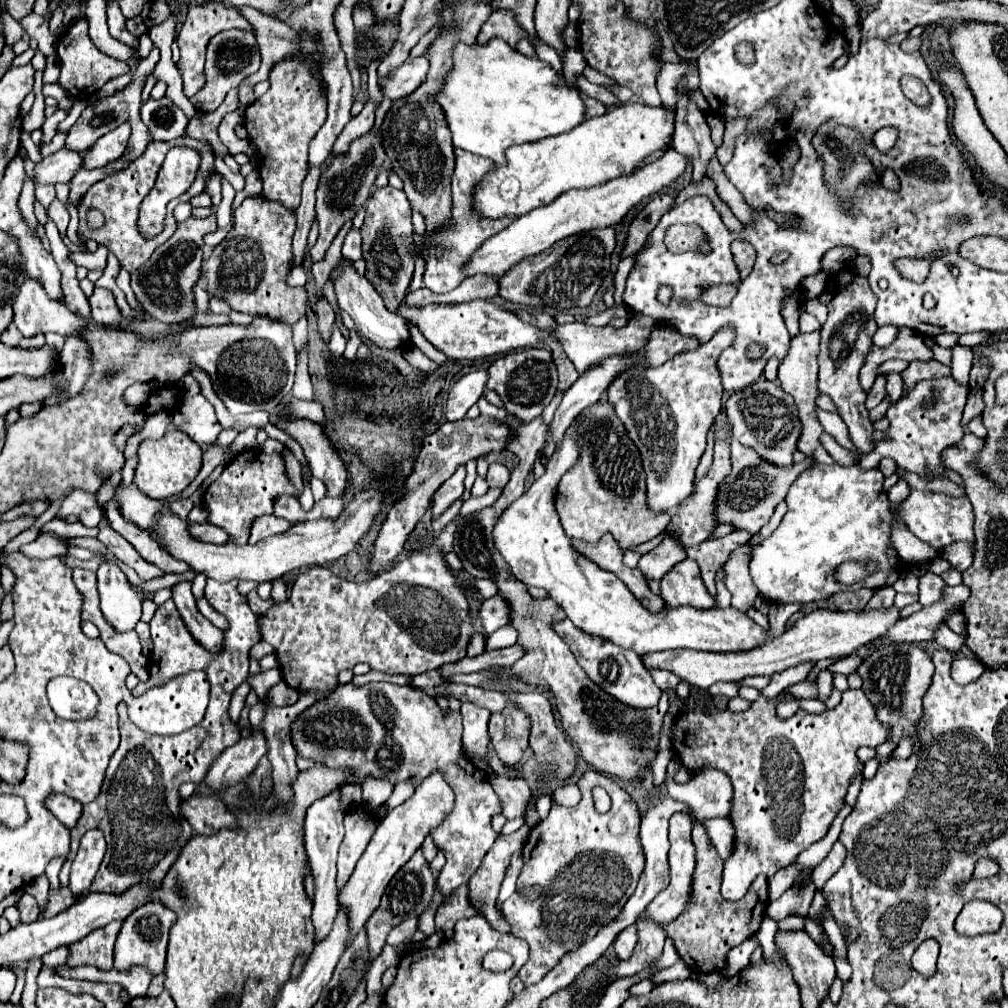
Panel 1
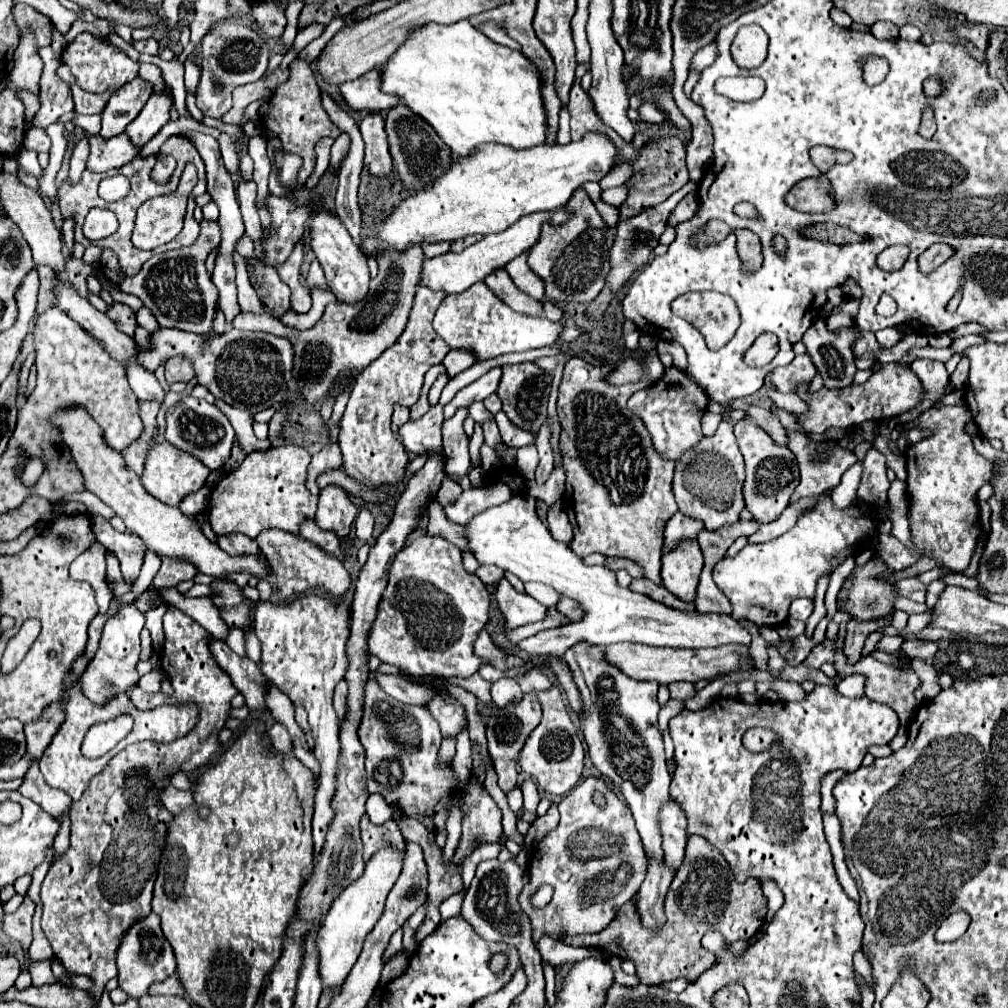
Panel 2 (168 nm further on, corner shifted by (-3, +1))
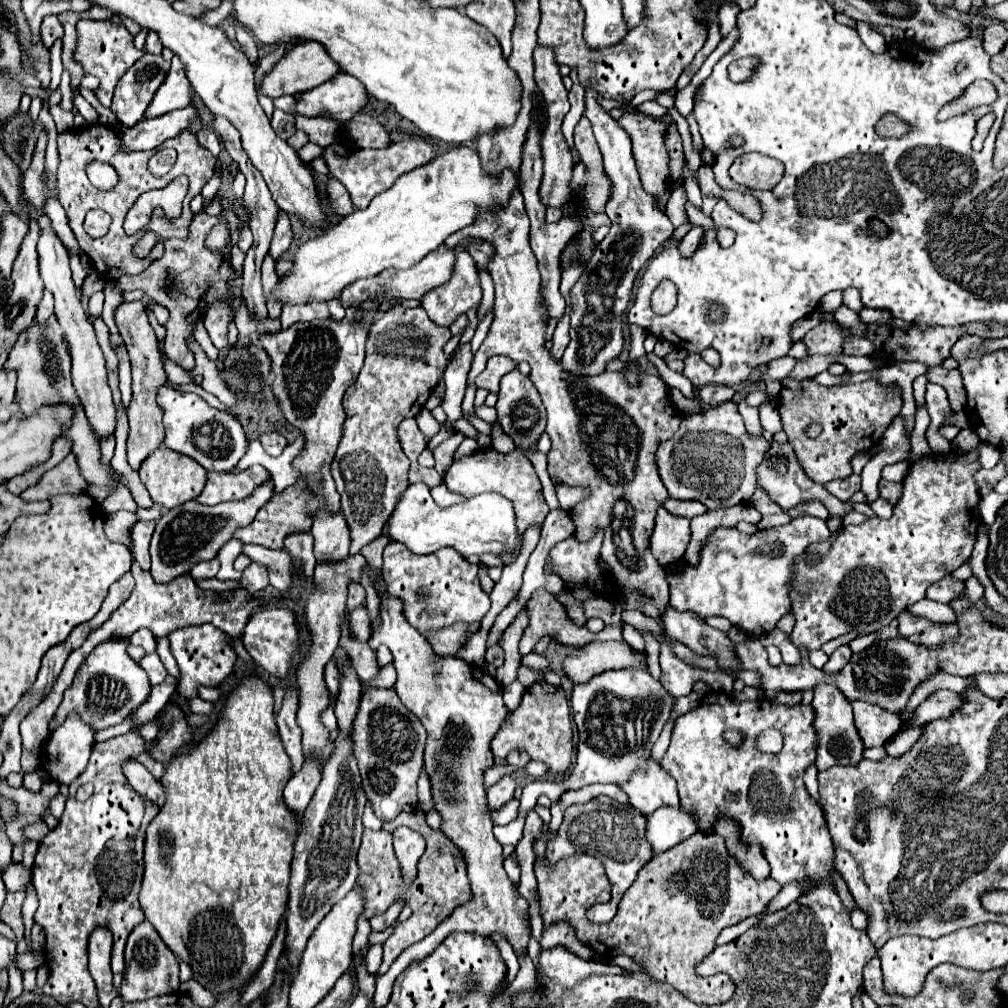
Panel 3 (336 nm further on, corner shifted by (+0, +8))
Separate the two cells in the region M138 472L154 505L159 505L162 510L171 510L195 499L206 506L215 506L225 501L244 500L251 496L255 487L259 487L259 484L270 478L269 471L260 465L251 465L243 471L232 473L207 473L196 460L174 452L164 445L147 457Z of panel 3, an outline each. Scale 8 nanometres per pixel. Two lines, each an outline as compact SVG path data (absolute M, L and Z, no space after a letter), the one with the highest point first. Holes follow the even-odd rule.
M161 445L159 449L147 457L138 472L139 478L151 495L154 505L159 505L162 510L171 510L197 499L208 480L208 473L201 464L196 463L196 460L174 452L164 445Z
M251 465L243 471L232 473L210 472L205 488L197 500L206 506L244 500L251 496L255 487L269 478L269 471L260 465Z

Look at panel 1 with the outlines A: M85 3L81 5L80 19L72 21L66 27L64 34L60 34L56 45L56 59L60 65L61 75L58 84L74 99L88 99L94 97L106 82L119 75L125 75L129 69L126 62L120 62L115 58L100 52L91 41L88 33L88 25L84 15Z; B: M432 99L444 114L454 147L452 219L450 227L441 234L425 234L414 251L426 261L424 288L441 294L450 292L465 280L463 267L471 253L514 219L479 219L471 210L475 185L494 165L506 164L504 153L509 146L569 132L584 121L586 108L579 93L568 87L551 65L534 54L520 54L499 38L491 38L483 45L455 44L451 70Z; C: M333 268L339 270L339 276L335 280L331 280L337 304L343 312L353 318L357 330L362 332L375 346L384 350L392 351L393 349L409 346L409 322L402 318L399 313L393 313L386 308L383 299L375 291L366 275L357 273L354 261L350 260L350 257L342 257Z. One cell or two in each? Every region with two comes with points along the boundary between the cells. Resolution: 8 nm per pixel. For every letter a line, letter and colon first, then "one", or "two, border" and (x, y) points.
A: one
B: two, border (454, 149), (460, 148), (482, 155), (494, 164)
C: one

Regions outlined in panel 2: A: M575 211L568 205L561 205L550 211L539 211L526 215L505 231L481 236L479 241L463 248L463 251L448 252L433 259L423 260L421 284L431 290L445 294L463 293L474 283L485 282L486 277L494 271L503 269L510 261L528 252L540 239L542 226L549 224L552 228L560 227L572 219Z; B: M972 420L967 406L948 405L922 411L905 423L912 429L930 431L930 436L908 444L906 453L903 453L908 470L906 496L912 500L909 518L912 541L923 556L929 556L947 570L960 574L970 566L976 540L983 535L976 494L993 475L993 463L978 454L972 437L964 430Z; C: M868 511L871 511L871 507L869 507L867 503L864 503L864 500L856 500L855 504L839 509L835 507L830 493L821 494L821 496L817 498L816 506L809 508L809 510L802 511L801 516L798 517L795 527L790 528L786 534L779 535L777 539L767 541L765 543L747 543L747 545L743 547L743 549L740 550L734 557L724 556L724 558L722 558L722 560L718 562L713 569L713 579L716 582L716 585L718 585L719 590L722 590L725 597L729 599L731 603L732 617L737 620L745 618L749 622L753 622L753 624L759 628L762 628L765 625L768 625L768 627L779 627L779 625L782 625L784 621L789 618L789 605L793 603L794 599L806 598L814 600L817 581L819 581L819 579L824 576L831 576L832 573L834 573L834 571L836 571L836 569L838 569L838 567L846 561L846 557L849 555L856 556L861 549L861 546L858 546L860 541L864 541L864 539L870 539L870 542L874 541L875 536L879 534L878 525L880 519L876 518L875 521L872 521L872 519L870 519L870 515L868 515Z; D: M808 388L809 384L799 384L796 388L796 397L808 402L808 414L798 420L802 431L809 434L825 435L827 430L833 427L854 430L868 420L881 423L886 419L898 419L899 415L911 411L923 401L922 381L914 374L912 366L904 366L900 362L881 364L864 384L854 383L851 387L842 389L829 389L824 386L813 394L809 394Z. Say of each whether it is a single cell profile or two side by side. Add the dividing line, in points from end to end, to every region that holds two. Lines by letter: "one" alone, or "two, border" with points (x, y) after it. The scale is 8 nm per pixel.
A: one
B: one
C: one
D: one

